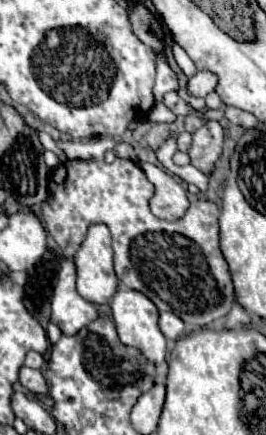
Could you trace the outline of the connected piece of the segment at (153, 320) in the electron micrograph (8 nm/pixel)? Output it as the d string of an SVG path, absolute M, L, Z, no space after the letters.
M120 289L112 297L110 307L112 307L112 315L114 315L114 323L116 323L120 341L128 347L136 347L154 365L160 365L166 359L166 339L160 333L158 309L154 307L154 303L150 303L150 299L146 299L146 295L142 295L138 291L122 291Z

